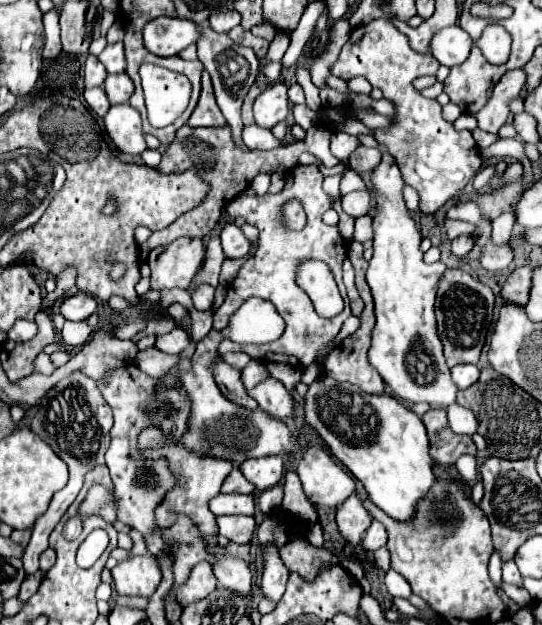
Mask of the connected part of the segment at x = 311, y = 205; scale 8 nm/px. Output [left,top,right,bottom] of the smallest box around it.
[213,166,351,368]

